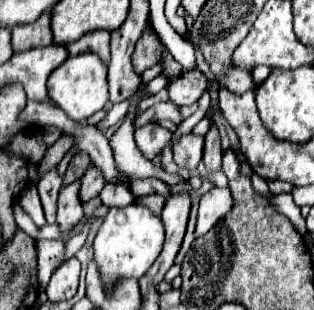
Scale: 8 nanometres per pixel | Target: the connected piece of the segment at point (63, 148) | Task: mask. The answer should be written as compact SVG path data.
M61 135L61 139L59 139L53 147L49 147L49 149L47 149L45 159L37 165L37 167L39 167L39 171L41 171L41 173L45 173L45 171L49 171L49 169L57 167L57 163L63 159L63 155L65 155L73 145L75 145L75 141L73 141L69 135Z

